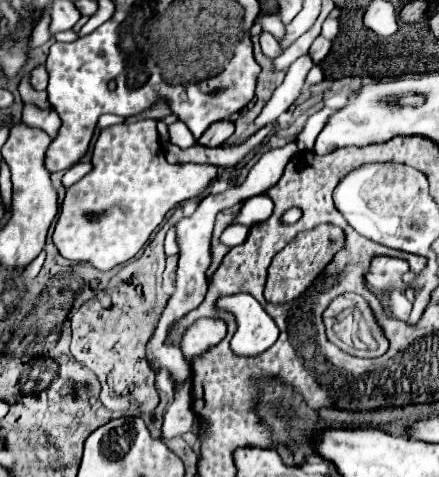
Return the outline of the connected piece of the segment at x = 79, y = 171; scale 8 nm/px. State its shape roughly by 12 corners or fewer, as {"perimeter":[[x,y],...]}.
{"perimeter":[[78,162],[62,176],[64,188],[76,184],[88,170],[90,162]]}

